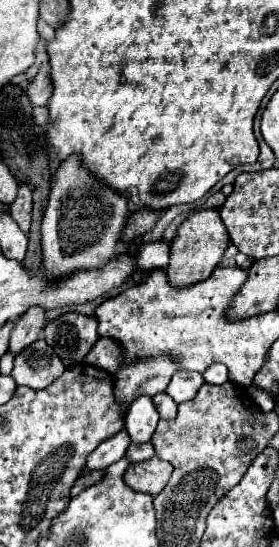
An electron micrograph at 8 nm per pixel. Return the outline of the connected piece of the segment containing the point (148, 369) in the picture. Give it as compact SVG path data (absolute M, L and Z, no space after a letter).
M161 354L155 358L135 360L115 372L115 394L119 402L131 404L137 396L155 396L165 392L171 376L179 370L179 362L173 354Z

